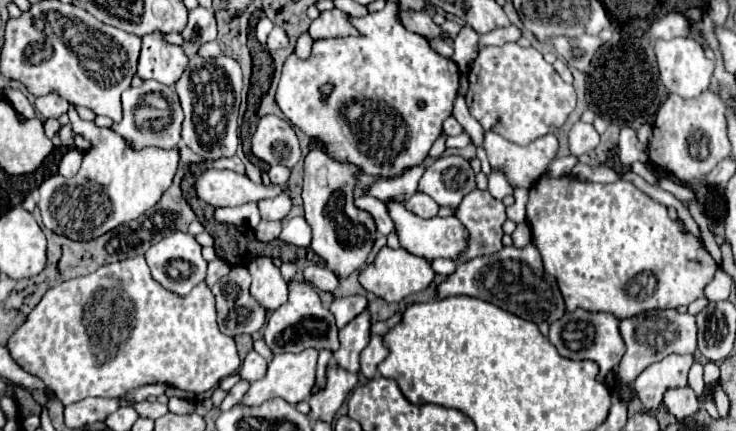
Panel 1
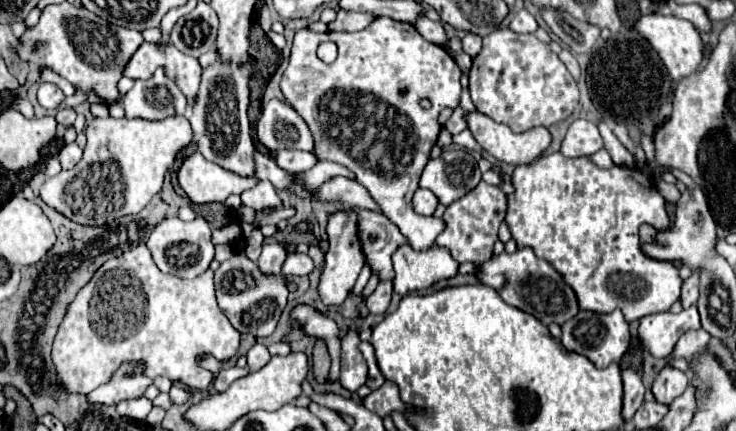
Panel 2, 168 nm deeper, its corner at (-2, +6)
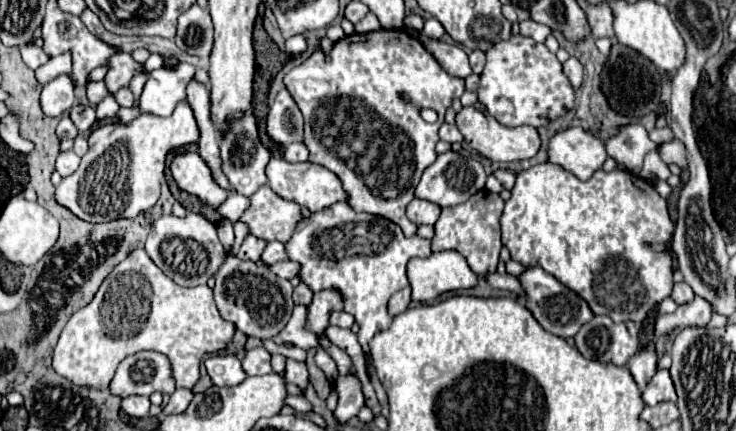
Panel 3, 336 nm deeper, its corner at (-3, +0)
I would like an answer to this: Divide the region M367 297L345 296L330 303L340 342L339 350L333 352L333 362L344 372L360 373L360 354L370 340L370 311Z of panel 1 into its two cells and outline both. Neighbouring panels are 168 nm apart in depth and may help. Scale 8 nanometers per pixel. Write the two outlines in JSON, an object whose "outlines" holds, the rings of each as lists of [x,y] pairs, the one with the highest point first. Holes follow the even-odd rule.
{"outlines":[[[[362,295],[345,296],[334,299],[330,303],[331,314],[334,315],[337,328],[341,330],[349,321],[368,310],[367,297]]],[[[370,311],[360,313],[338,331],[339,350],[333,352],[333,362],[344,372],[360,373],[360,354],[370,340]]]]}

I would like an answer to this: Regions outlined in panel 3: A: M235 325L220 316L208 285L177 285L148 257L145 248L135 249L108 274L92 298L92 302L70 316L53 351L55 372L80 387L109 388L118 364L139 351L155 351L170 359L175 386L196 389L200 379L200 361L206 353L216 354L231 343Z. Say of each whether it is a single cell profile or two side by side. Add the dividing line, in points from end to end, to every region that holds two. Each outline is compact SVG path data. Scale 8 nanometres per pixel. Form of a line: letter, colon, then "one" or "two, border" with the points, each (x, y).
A: one

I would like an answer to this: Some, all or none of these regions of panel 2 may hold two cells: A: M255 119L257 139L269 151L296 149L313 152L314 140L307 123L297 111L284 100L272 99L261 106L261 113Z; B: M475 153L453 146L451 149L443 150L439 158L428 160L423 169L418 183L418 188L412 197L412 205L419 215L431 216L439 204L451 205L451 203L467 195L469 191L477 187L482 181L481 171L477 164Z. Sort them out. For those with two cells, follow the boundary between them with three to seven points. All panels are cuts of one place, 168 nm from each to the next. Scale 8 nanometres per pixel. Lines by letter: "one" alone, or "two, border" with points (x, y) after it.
A: one
B: two, border (418, 188), (428, 188), (439, 203)

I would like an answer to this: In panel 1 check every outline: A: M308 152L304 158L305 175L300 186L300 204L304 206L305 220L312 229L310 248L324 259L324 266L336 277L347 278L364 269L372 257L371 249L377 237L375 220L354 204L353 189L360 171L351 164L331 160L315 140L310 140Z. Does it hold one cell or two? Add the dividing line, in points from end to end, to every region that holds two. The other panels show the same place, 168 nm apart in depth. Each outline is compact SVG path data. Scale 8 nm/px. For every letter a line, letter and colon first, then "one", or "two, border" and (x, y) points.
A: one

